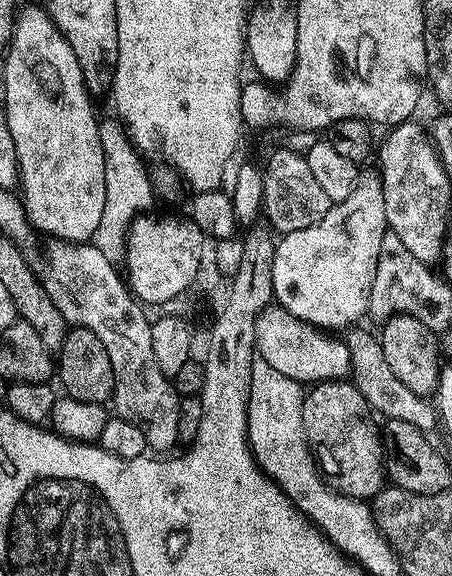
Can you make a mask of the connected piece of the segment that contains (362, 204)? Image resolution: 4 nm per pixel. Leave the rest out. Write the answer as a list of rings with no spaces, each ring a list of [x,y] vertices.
[[[362,176],[355,191],[347,199],[330,204],[327,215],[303,231],[291,231],[284,234],[273,246],[273,266],[271,283],[273,299],[276,304],[291,315],[316,325],[322,331],[341,331],[344,325],[356,326],[362,316],[369,312],[371,283],[375,279],[375,267],[379,263],[379,247],[383,244],[383,235],[387,232],[383,191],[380,176]]]

